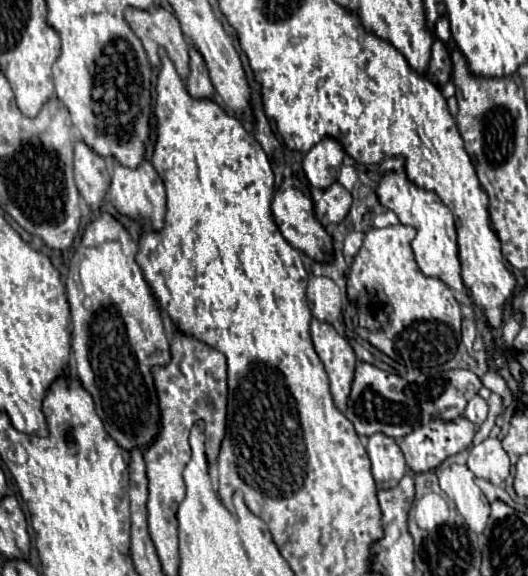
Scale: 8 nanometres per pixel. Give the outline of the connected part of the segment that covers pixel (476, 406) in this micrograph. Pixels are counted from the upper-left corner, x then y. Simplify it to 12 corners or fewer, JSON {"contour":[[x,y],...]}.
{"contour":[[476,394],[468,402],[464,416],[480,424],[488,416],[486,400]]}

